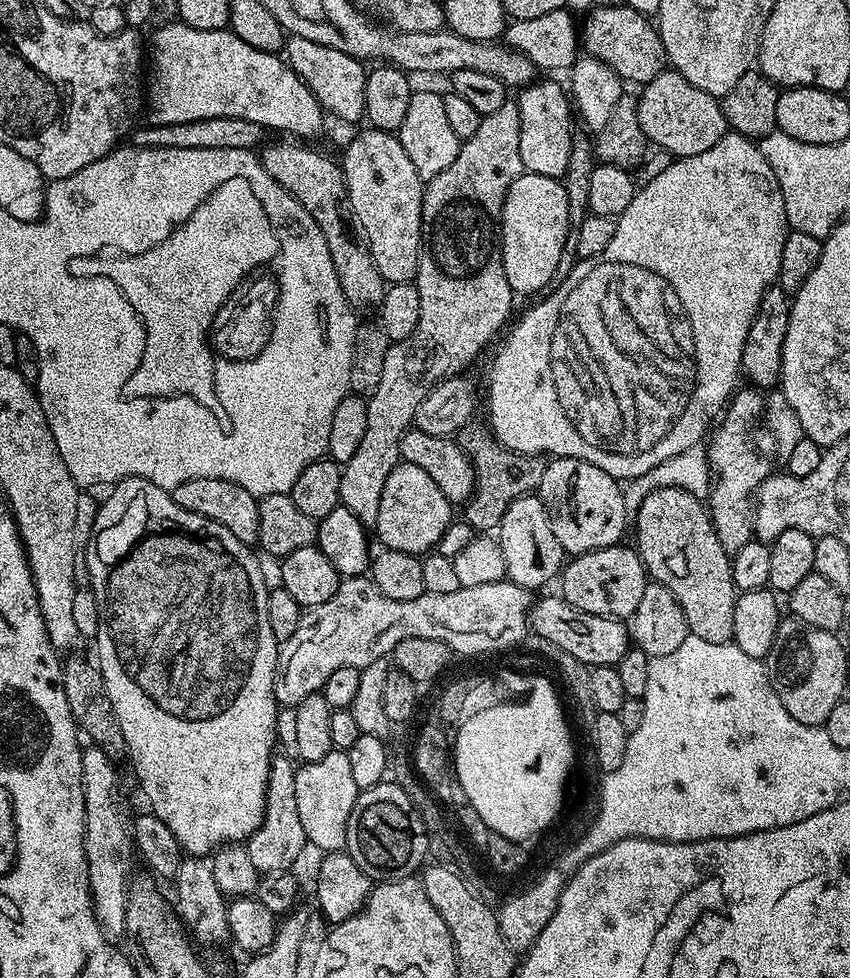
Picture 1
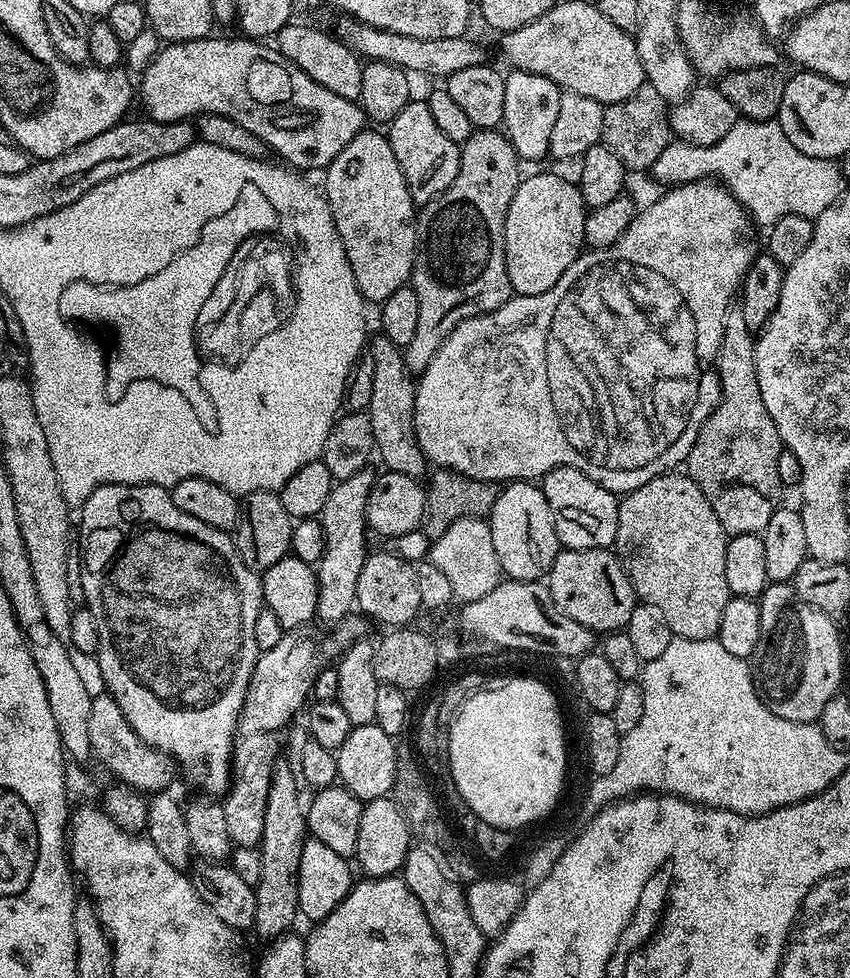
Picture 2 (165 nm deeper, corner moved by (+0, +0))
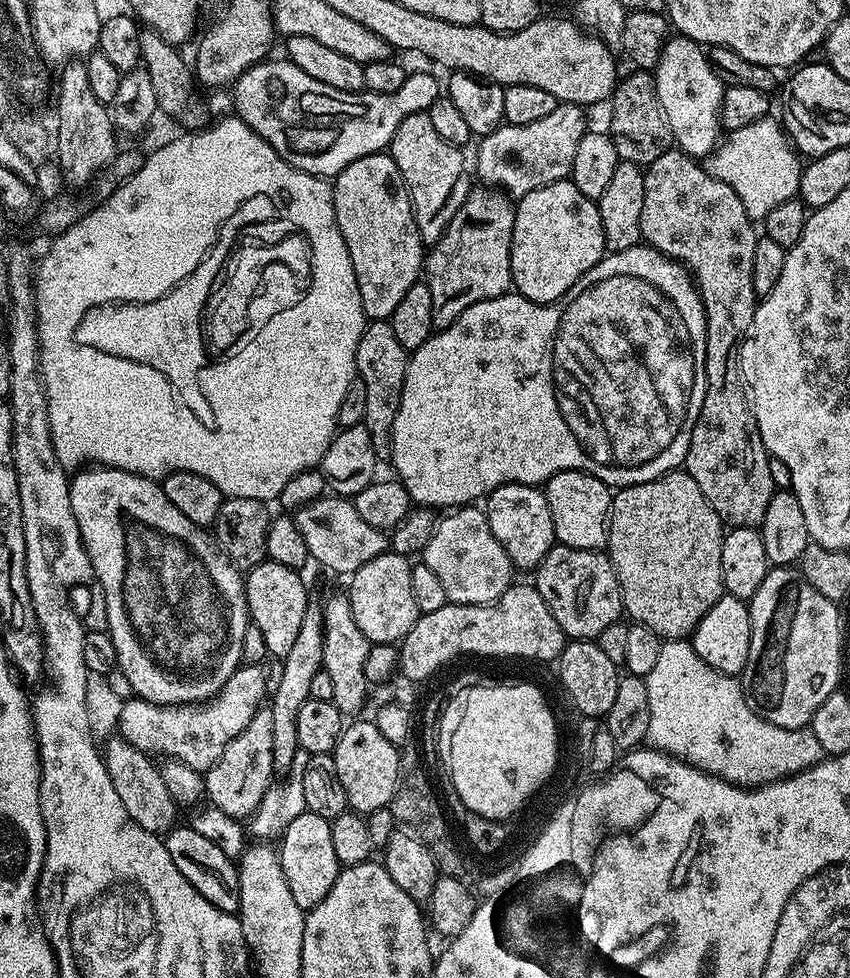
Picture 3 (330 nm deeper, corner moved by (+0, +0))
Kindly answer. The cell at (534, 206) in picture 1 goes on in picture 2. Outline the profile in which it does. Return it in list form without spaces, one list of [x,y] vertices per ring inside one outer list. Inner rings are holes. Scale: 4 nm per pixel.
[[[536,172],[533,176],[525,175],[521,179],[518,190],[514,190],[514,198],[510,198],[510,210],[506,210],[506,226],[504,227],[504,257],[506,258],[506,274],[510,278],[510,286],[517,296],[533,296],[546,294],[566,270],[580,256],[585,247],[584,227],[588,212],[579,187],[572,184],[564,176],[556,172]]]

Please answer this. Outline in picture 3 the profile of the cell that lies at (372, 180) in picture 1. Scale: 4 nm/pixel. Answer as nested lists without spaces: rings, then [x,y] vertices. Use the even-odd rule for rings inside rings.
[[[375,152],[350,162],[334,178],[332,201],[346,250],[350,250],[350,262],[354,262],[365,317],[391,321],[398,302],[421,279],[426,264],[426,245],[416,225],[408,187],[392,155]]]

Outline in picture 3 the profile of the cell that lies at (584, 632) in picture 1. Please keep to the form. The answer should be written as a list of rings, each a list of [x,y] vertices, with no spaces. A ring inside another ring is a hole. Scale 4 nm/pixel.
[[[513,583],[492,604],[447,604],[442,610],[434,610],[420,615],[414,626],[404,635],[398,645],[398,670],[408,672],[409,676],[435,677],[436,671],[447,660],[455,656],[464,656],[469,652],[472,656],[521,656],[524,660],[559,661],[560,652],[564,648],[566,637],[562,626],[558,626],[558,618],[550,614],[550,606],[542,602],[542,594],[531,583]]]

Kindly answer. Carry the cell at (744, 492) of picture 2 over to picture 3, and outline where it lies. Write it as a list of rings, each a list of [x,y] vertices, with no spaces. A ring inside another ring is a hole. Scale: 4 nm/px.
[[[669,150],[654,158],[654,162],[644,168],[644,181],[646,198],[642,198],[640,231],[643,243],[657,248],[662,255],[688,269],[696,281],[701,306],[706,314],[706,398],[702,402],[698,422],[694,422],[692,441],[682,468],[690,474],[690,478],[694,478],[694,482],[698,482],[698,490],[706,494],[706,502],[714,506],[725,525],[759,529],[762,518],[766,518],[766,506],[770,506],[770,498],[777,489],[774,478],[770,478],[769,454],[758,434],[754,414],[744,393],[744,381],[740,379],[740,366],[734,355],[754,318],[758,303],[754,290],[754,246],[758,232],[752,229],[755,228],[754,222],[746,214],[742,198],[738,198],[726,182],[710,175],[703,163],[684,152]]]

